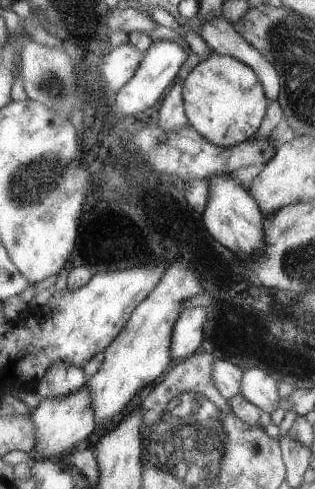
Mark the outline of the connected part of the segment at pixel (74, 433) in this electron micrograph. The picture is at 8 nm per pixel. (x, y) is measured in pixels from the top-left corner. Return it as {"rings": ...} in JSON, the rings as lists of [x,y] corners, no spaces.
{"rings":[[[87,385],[69,396],[43,398],[31,414],[36,424],[36,447],[32,458],[66,458],[81,440],[89,438],[95,432],[96,414],[92,405],[92,394]]]}

